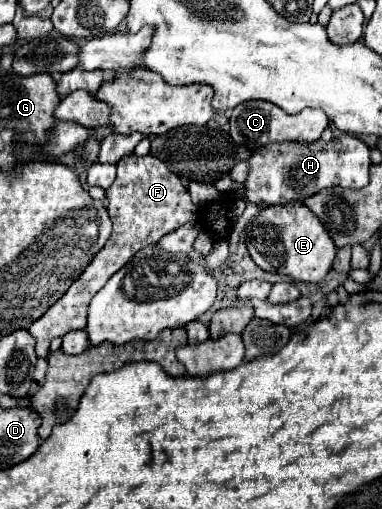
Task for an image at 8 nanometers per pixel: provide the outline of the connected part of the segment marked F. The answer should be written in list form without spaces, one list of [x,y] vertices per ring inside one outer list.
[[[127,155],[117,163],[117,179],[107,189],[107,211],[113,223],[113,233],[107,239],[105,247],[93,257],[91,265],[83,271],[83,277],[67,289],[67,293],[35,323],[31,323],[29,333],[37,341],[37,355],[45,357],[49,351],[49,341],[53,337],[63,337],[69,331],[85,329],[87,325],[87,307],[91,297],[109,281],[109,277],[121,269],[143,245],[157,243],[163,235],[175,231],[179,225],[191,221],[197,213],[197,205],[193,205],[187,189],[181,179],[169,171],[169,167],[153,155]]]

